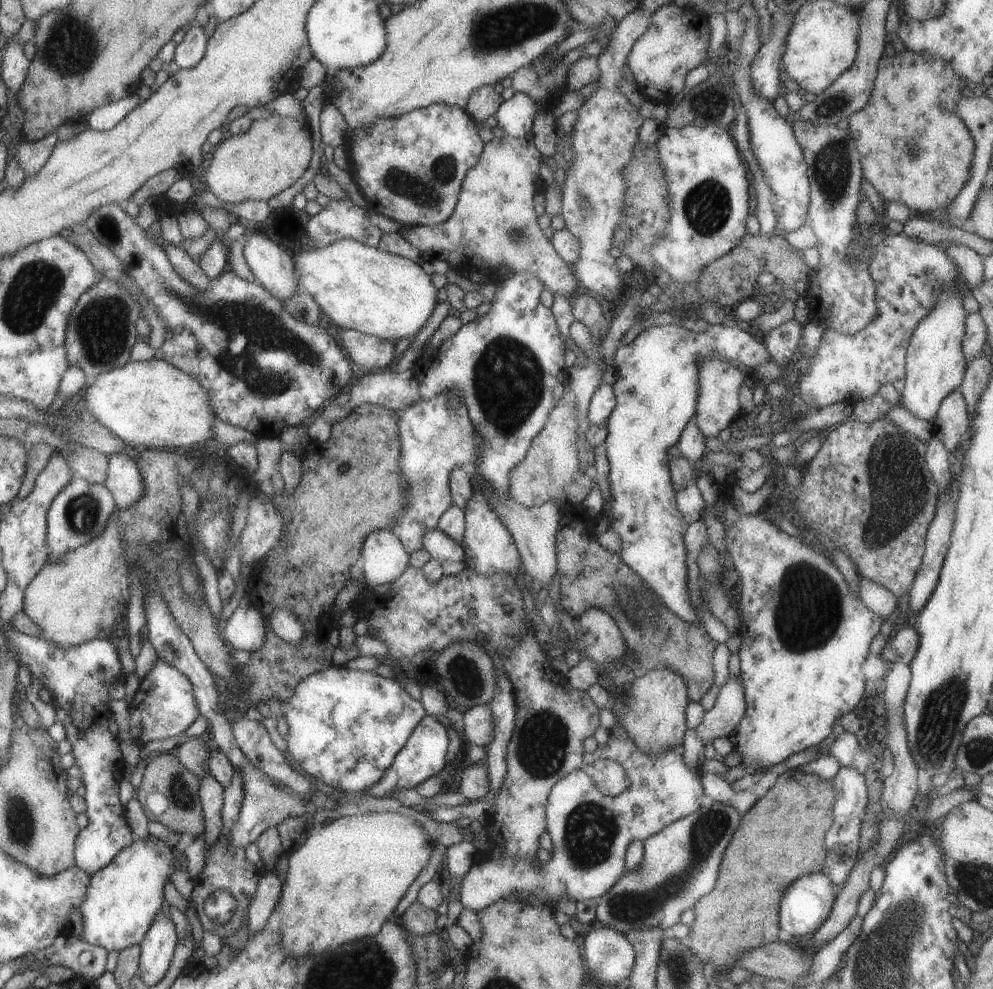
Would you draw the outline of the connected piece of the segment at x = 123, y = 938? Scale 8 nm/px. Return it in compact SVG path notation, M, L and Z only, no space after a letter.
M156 836L140 838L118 852L105 868L90 875L90 884L80 904L84 928L78 938L106 951L120 952L141 944L152 922L161 914L164 886L175 872L173 847Z

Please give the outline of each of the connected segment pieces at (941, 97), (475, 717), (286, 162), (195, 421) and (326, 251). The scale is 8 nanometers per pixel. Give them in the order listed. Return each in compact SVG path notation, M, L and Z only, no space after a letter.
M906 48L898 56L880 58L874 89L868 102L859 112L848 118L848 134L860 154L863 178L883 196L886 203L902 202L914 214L936 212L950 206L972 176L972 158L976 146L970 130L958 114L956 100L960 96L962 78L954 74L952 66L922 54L912 54Z
M477 705L463 712L466 741L482 747L488 746L494 738L494 716L490 712L490 706Z
M273 113L266 120L253 120L245 134L226 135L213 154L205 183L220 202L269 201L307 172L314 155L314 144L308 123Z
M164 360L131 361L90 380L83 388L86 409L116 438L130 446L177 449L214 439L212 406L198 380Z
M342 238L328 246L320 248L314 246L312 250L300 250L293 259L298 290L311 295L323 310L324 318L340 329L352 329L397 344L402 338L416 337L439 304L437 296L439 290L436 290L430 276L419 264L408 258L383 252L378 247L364 246L354 238Z

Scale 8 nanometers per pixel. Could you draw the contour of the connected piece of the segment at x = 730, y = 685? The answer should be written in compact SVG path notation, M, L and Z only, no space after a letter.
M739 676L728 678L718 690L720 692L716 696L714 708L706 711L701 725L695 729L704 745L713 744L719 737L729 737L744 718L747 708L744 684Z

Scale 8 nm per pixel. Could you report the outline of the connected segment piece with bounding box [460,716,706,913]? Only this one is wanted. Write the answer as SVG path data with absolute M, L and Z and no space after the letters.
M618 716L616 720L618 724L608 734L607 744L598 744L592 754L585 753L584 762L615 761L624 768L630 788L618 796L604 796L582 769L568 772L550 790L546 804L547 832L554 846L552 858L534 868L512 856L502 856L500 860L476 857L460 888L460 902L465 908L478 913L496 900L517 900L524 896L544 898L551 906L566 895L575 902L598 900L622 877L625 854L632 842L646 842L664 826L689 816L705 804L702 773L685 764L682 744L656 754L642 752Z

